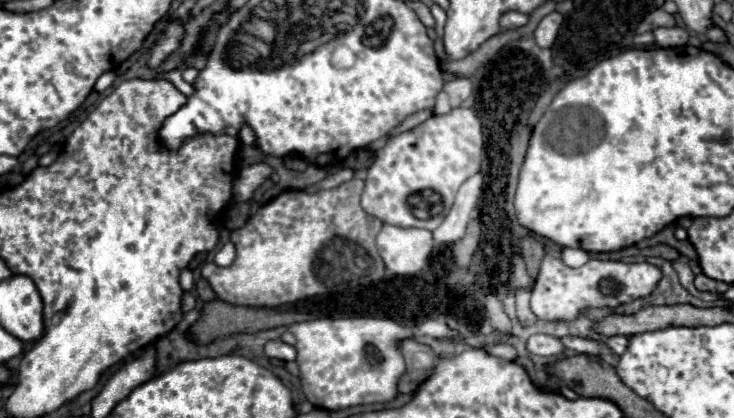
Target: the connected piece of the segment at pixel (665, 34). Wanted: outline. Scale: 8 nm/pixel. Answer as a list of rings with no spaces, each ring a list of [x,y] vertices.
[[[672,26],[672,28],[656,28],[654,36],[656,36],[656,44],[658,46],[674,48],[674,46],[684,46],[688,42],[690,34],[688,34],[686,28]]]

